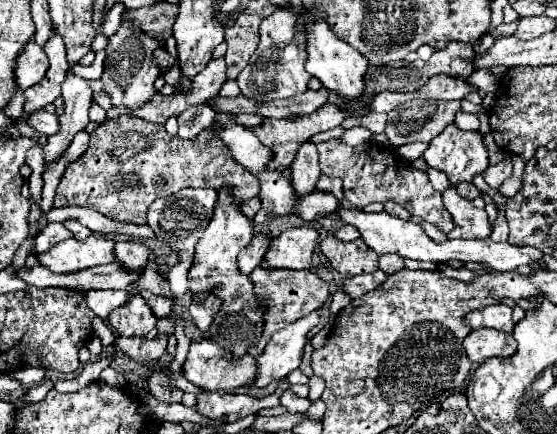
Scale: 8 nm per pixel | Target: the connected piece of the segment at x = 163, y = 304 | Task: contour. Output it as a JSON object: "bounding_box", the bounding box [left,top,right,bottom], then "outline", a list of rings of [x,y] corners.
{"bounding_box":[140,292,172,318],"outline":[[[140,292],[140,296],[144,298],[144,302],[152,308],[152,312],[158,316],[158,318],[164,318],[170,314],[172,310],[172,298],[168,296],[158,296],[158,294],[152,294],[152,292]]]}

